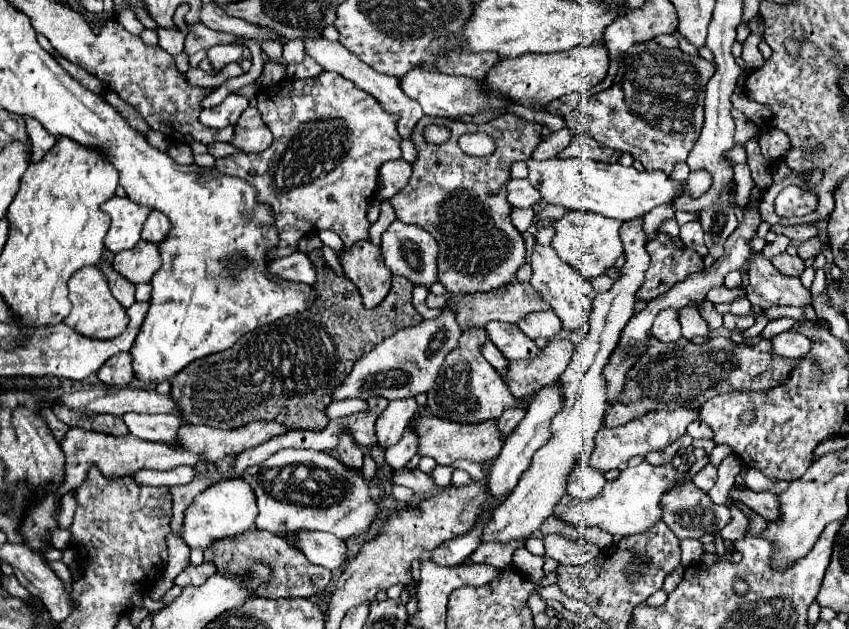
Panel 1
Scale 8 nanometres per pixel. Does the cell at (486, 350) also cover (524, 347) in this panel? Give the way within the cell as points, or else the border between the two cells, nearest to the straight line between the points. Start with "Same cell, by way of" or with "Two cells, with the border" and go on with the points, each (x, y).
Two cells, with the border (488, 338), (494, 343), (494, 346), (497, 346), (497, 349), (501, 351), (503, 357), (505, 357), (505, 359), (507, 359), (507, 361), (510, 362)

